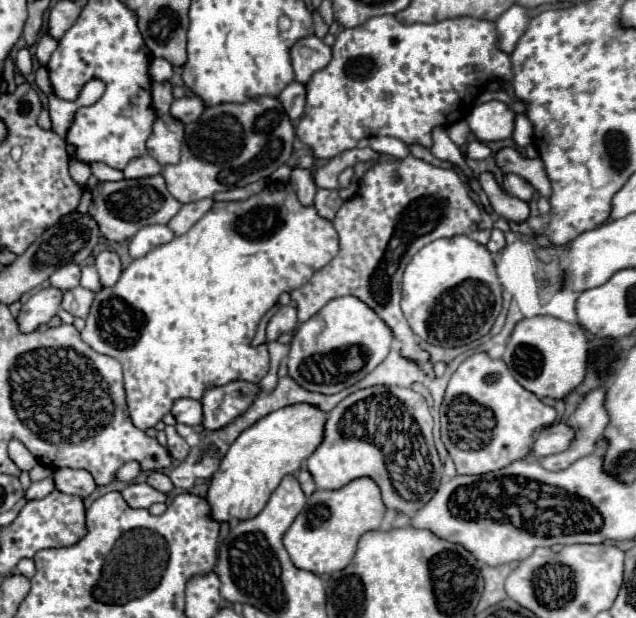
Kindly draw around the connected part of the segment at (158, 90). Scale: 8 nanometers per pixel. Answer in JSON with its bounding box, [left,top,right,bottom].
[152,82,174,115]

